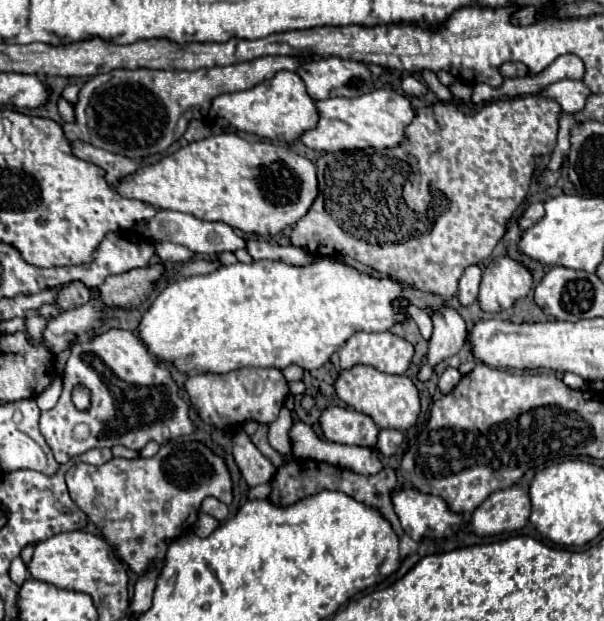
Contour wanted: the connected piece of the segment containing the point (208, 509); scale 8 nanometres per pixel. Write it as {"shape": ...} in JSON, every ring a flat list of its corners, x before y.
{"shape":[[206,498,204,502,202,502,202,510,206,512,206,514,210,514,210,516,214,516,216,520,226,520,226,516,228,516,228,506,226,504,222,504,220,500,216,500,216,498]]}

